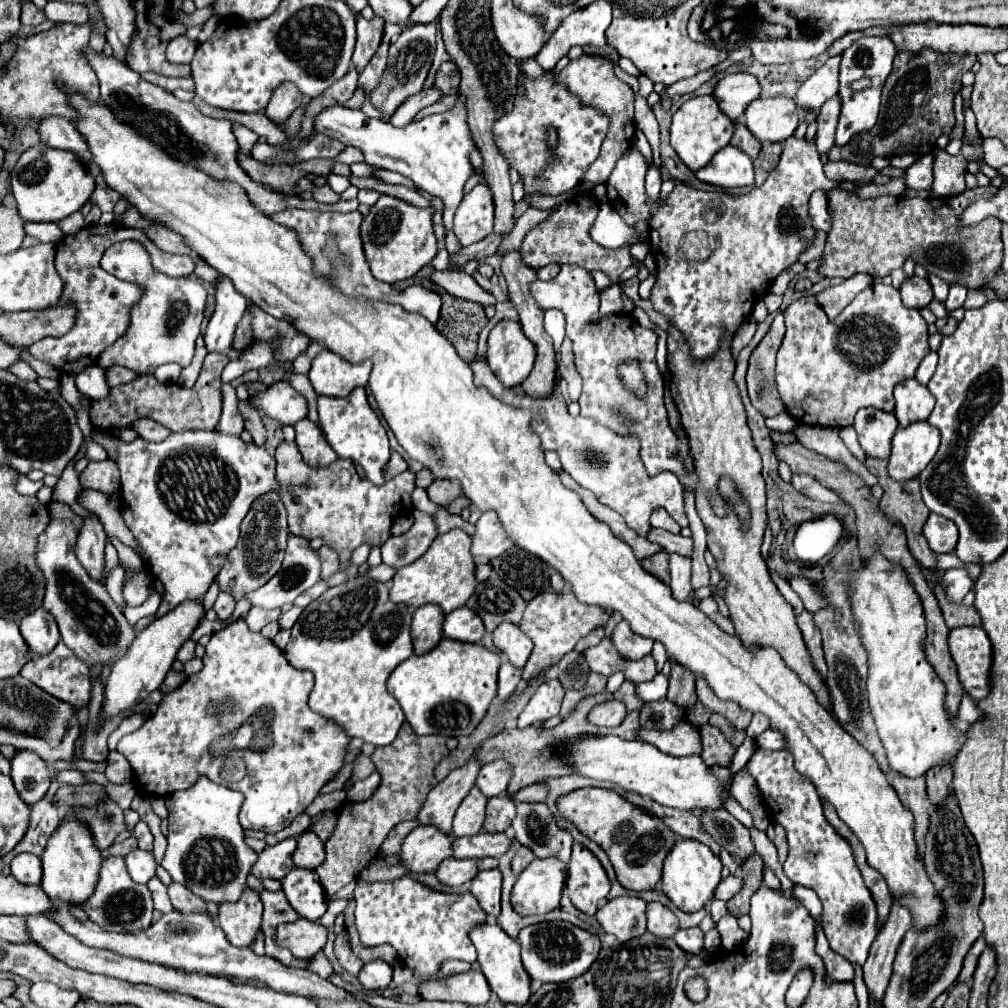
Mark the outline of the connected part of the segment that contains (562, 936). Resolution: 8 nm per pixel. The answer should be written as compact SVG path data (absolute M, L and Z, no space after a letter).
M545 921L519 931L521 963L531 979L541 983L563 983L583 975L599 955L599 937L567 921Z

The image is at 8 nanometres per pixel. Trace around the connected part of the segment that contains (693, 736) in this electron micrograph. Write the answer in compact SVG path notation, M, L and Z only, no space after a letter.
M679 721L673 729L669 731L641 731L641 739L653 743L655 747L659 747L665 753L673 753L673 755L699 755L701 751L701 743L699 743L699 735L697 729L693 725L689 725L687 721Z

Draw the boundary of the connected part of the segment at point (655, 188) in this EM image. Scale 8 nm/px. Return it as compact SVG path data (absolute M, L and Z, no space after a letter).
M651 163L649 171L647 171L647 195L649 195L649 199L651 199L651 201L659 197L661 183L663 183L663 179L661 179L661 171L657 169L657 165L655 165L655 163Z

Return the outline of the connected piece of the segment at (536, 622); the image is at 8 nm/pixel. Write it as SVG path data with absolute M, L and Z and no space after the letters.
M545 591L543 595L537 595L535 599L531 599L519 623L519 629L533 641L533 653L527 665L523 667L523 681L531 681L535 675L557 665L565 653L573 651L579 639L583 639L585 635L589 635L599 627L605 627L609 621L609 615L611 613L603 611L601 607L579 603L571 591L563 591L563 593Z

